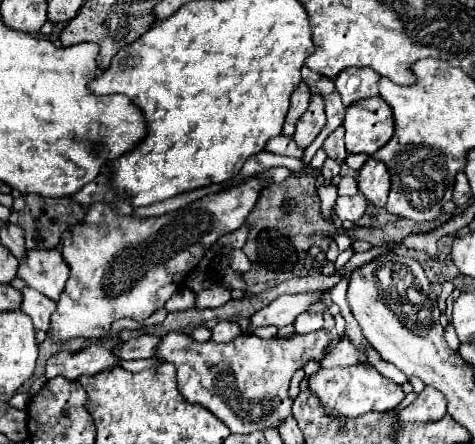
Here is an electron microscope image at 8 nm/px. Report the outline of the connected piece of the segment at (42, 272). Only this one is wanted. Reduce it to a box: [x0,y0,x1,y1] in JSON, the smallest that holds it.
[17,249,69,301]

